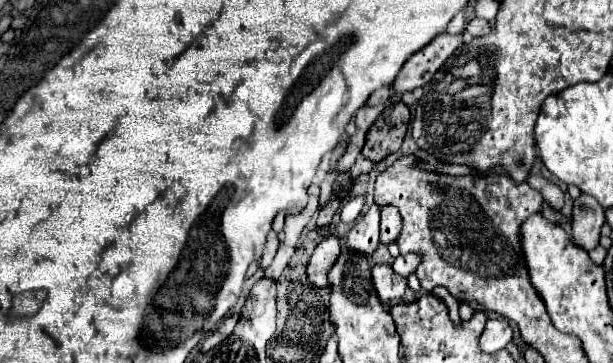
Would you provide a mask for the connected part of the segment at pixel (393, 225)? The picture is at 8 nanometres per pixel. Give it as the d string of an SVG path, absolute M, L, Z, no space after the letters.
M392 205L382 207L380 209L380 217L382 217L382 223L380 223L380 243L388 245L390 241L396 241L396 235L402 229L402 217L398 215L398 209L392 207Z

